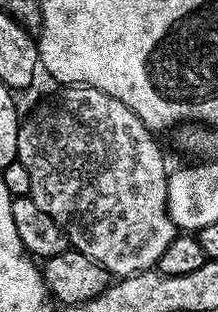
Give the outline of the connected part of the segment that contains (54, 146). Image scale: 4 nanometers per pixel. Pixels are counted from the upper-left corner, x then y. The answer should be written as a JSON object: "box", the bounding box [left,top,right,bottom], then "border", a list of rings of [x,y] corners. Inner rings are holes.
{"box":[18,84,176,278],"border":[[[66,84],[51,102],[38,106],[30,115],[21,119],[18,128],[18,162],[24,164],[32,180],[28,197],[40,207],[40,212],[48,212],[60,228],[64,228],[66,241],[73,249],[92,256],[112,276],[127,278],[138,274],[138,268],[153,270],[152,260],[160,260],[164,248],[172,244],[176,227],[166,214],[168,200],[168,165],[162,159],[155,135],[116,96],[100,92],[100,88]],[[124,214],[124,242],[96,242],[100,228],[114,224],[110,220]]]}

